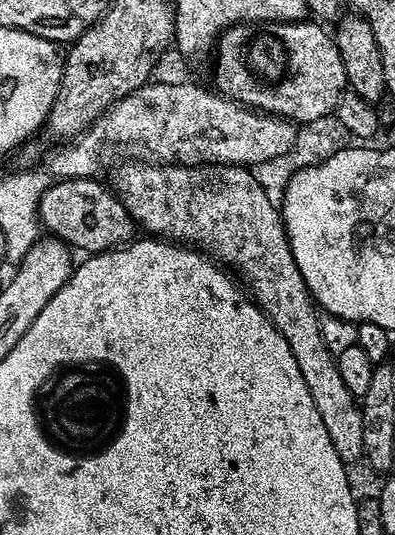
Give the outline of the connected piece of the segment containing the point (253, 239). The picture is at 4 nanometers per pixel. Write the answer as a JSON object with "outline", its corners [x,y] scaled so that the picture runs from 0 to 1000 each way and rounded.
{"outline":[[[334,301],[324,307],[327,312],[296,316],[289,355],[329,398],[334,415],[347,426],[365,430],[367,424],[377,441],[403,443],[446,458],[484,458],[499,471],[534,480],[549,493],[570,501],[600,499],[608,505],[605,527],[623,538],[651,576],[668,583],[668,593],[709,617],[711,636],[727,641],[729,652],[744,660],[749,686],[765,690],[770,729],[785,735],[795,757],[805,757],[805,772],[815,772],[815,787],[825,787],[825,809],[835,809],[835,824],[846,824],[856,854],[873,869],[914,864],[922,858],[922,834],[916,772],[904,740],[891,738],[886,727],[876,727],[876,720],[866,720],[851,665],[830,654],[815,630],[815,589],[744,488],[711,389],[689,381],[689,372],[668,359],[666,346],[635,327],[641,321],[625,310],[557,308],[537,318],[473,308],[377,308],[362,301]]]}

